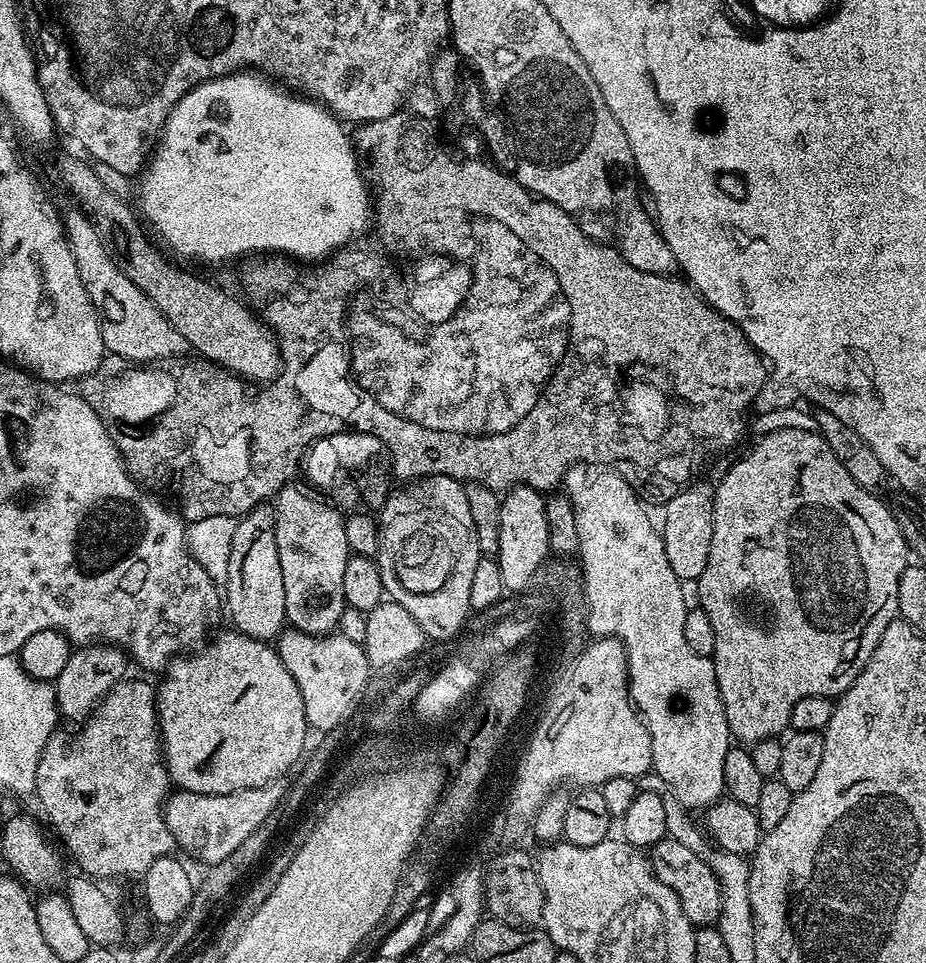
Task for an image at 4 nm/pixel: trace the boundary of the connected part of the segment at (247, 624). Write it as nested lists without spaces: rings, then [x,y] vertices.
[[[271,503],[259,504],[236,520],[226,583],[226,616],[232,619],[231,627],[235,631],[265,642],[275,641],[286,627],[286,589],[282,586],[282,566],[278,562],[276,510]]]

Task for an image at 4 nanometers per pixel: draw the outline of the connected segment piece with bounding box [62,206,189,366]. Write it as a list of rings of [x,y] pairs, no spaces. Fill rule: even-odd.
[[[75,206],[69,208],[69,212],[65,211],[62,216],[64,237],[68,239],[68,245],[74,254],[74,262],[78,262],[78,274],[82,278],[82,286],[86,286],[86,294],[90,302],[100,314],[100,329],[105,349],[111,355],[113,352],[114,355],[121,356],[124,360],[132,360],[128,362],[135,362],[140,366],[183,357],[189,351],[189,347],[182,334],[178,334],[178,330],[170,326],[168,319],[158,310],[158,306],[154,306],[151,298],[141,288],[134,286],[130,278],[126,278],[126,274],[118,267],[112,253],[108,251],[108,246],[102,242],[102,238],[98,238],[98,230],[90,226],[90,222],[82,215],[79,208]]]

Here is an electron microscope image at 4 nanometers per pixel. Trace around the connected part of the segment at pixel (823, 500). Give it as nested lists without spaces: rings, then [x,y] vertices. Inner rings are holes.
[[[780,428],[777,432],[768,432],[724,477],[715,485],[713,498],[713,540],[710,542],[706,570],[702,571],[698,581],[700,587],[699,607],[710,618],[714,626],[714,650],[712,665],[718,682],[720,697],[724,703],[724,713],[729,733],[736,736],[741,745],[751,746],[759,740],[779,737],[783,728],[790,725],[790,714],[798,698],[807,696],[839,697],[858,678],[858,674],[870,662],[878,638],[882,638],[886,626],[898,616],[898,582],[910,563],[910,549],[902,530],[894,518],[891,507],[880,501],[881,497],[868,492],[834,458],[834,450],[821,438],[819,432],[804,428]]]

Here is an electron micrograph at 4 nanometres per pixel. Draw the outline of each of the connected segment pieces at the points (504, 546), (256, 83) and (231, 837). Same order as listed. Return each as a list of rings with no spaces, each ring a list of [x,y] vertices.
[[[517,486],[511,489],[511,491],[509,491],[507,495],[501,499],[500,509],[502,510],[502,526],[500,527],[500,537],[498,538],[498,546],[500,548],[498,551],[496,551],[494,559],[496,563],[500,565],[500,569],[502,570],[502,582],[504,583],[505,589],[507,589],[509,593],[514,592],[513,594],[520,594],[529,587],[531,584],[531,578],[534,576],[534,572],[538,570],[538,568],[542,566],[544,560],[548,559],[550,556],[550,549],[548,546],[548,519],[546,518],[546,500],[542,493],[536,488]]]
[[[252,70],[231,72],[228,76],[204,80],[189,90],[172,107],[172,112],[166,118],[164,127],[160,129],[160,135],[138,176],[138,181],[140,180],[138,212],[146,221],[147,227],[153,233],[156,231],[160,235],[159,243],[173,257],[181,256],[184,260],[201,260],[204,264],[224,264],[227,260],[238,259],[239,256],[252,258],[257,254],[283,254],[296,262],[323,262],[345,246],[351,245],[348,243],[367,226],[368,220],[370,224],[370,217],[374,212],[374,200],[370,195],[369,185],[366,183],[361,161],[360,164],[356,161],[358,149],[353,137],[344,129],[347,127],[339,116],[329,112],[323,104],[300,94],[289,94],[283,87],[280,89],[275,86],[280,87],[273,83],[267,75],[257,74]]]
[[[283,779],[270,782],[266,786],[254,786],[246,790],[238,790],[230,794],[198,794],[197,792],[185,792],[176,790],[169,795],[164,806],[164,821],[170,830],[172,839],[177,849],[189,852],[196,860],[201,860],[204,866],[211,866],[222,862],[266,818],[270,818],[277,811],[275,808],[286,796],[286,784]]]

